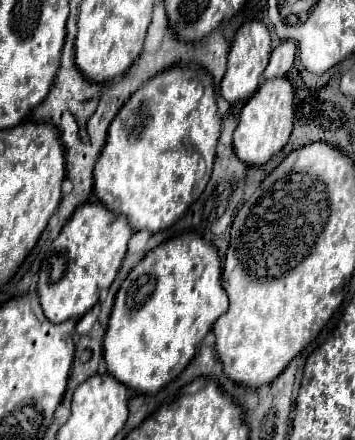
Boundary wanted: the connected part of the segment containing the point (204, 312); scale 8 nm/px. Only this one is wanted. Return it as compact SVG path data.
M191 232L159 244L129 272L115 296L115 306L103 342L107 372L131 390L143 394L159 392L167 382L175 380L183 372L195 356L203 336L211 330L213 322L227 310L227 306L227 294L221 286L221 258L213 244L207 244L199 238L199 234Z

